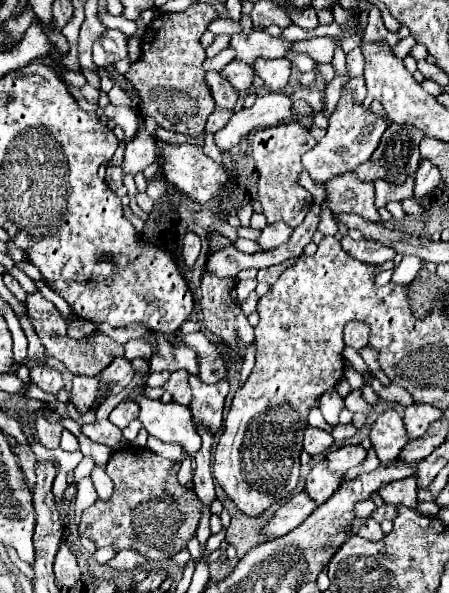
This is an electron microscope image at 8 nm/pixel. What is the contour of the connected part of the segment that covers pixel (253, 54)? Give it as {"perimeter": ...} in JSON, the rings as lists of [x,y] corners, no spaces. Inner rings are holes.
{"perimeter":[[[252,32],[248,36],[234,34],[230,38],[230,48],[236,50],[236,58],[246,64],[254,64],[258,58],[282,58],[290,54],[290,42],[282,38],[268,36],[266,32]]]}

